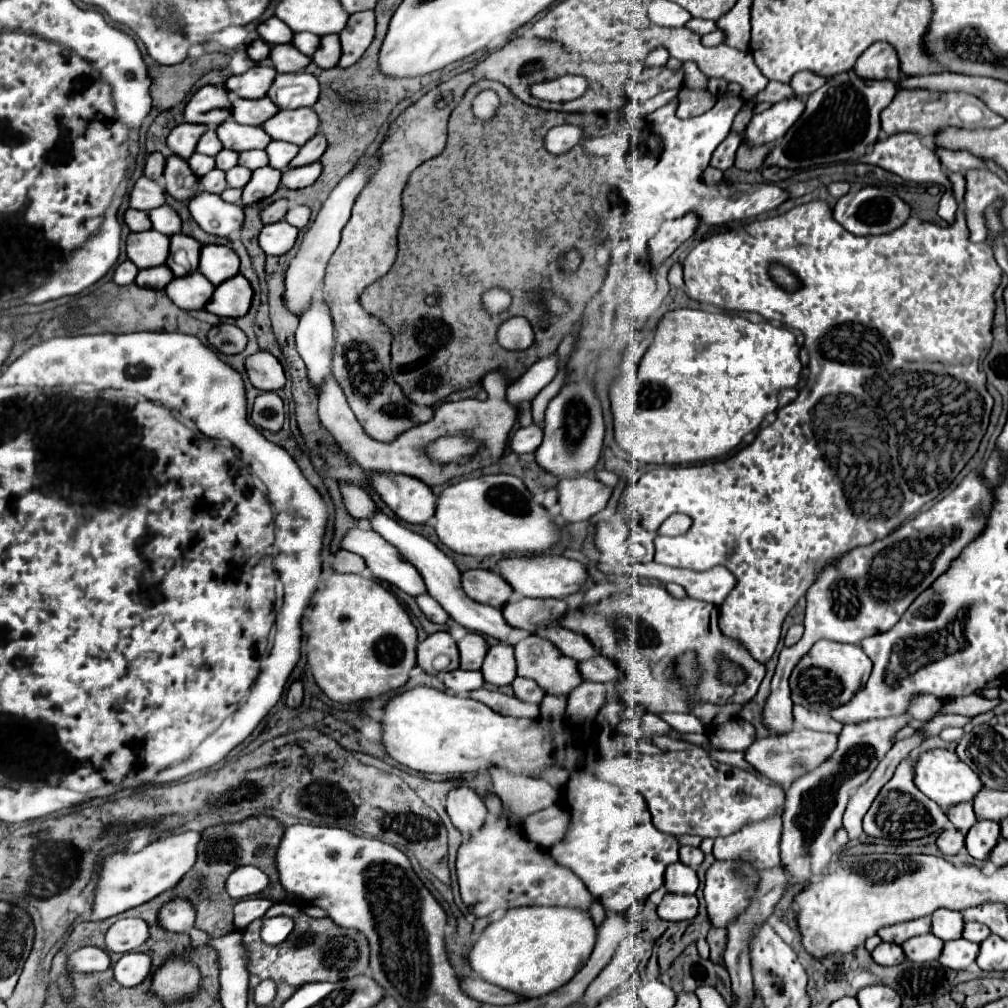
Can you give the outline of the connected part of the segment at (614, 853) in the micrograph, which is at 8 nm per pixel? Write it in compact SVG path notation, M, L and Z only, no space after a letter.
M573 773L565 785L565 799L571 805L571 821L565 837L549 847L549 855L559 865L571 869L587 885L589 893L605 907L605 911L625 913L631 905L645 903L645 899L663 885L665 867L679 861L677 839L653 827L647 803L637 791L601 781L591 773Z

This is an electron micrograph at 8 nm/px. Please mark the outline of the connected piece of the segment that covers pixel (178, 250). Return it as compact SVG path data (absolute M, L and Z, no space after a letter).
M173 235L171 237L171 247L174 247L172 259L181 259L191 263L191 271L199 269L199 253L201 253L201 245L187 235Z

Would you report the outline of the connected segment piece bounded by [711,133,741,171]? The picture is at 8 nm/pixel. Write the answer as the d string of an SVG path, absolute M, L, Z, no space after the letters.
M739 133L727 135L727 139L723 143L719 143L719 147L713 151L711 165L717 167L717 169L721 169L721 171L733 167L733 159L735 159L735 151L739 147L739 139L741 139Z

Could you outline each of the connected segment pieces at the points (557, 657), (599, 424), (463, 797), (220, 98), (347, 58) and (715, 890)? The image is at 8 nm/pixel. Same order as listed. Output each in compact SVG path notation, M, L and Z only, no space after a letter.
M529 635L527 639L519 641L515 645L515 659L517 659L517 675L537 681L539 687L545 689L545 693L549 695L569 695L569 691L573 691L583 681L577 663L571 657L565 657L551 641L539 635Z
M591 379L583 383L569 383L547 405L545 437L539 449L535 451L535 461L543 471L559 479L585 475L593 471L593 467L599 461L603 435L605 435L605 425L603 425L601 405L591 387Z
M469 787L453 789L447 795L447 813L463 839L471 837L471 833L481 829L487 819L487 807L483 799Z
M205 85L189 99L185 107L187 123L219 127L229 117L231 117L231 101L225 87Z
M361 11L353 13L349 17L347 27L341 31L341 47L343 55L339 59L339 67L351 67L355 65L367 47L371 45L375 35L375 13L373 11Z
M715 861L709 867L703 893L713 927L727 927L749 905L749 889L757 881L757 873L741 861Z

